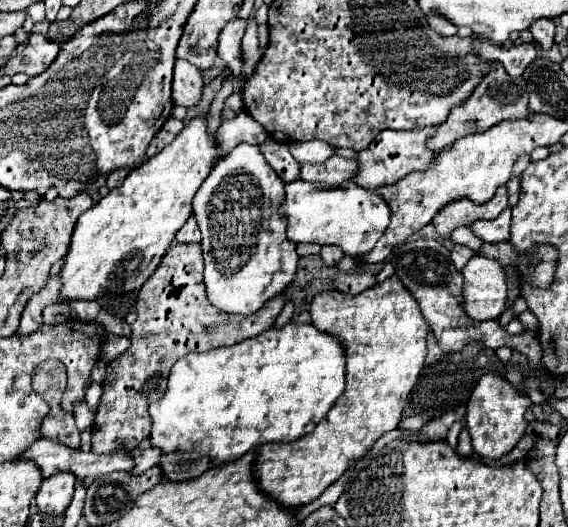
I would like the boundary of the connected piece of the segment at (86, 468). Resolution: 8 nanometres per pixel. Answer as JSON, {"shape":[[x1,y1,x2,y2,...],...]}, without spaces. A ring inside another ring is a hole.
{"shape":[[39,438,31,446,27,446,21,452,19,458,33,460,39,466,43,478,49,478,49,476,53,476,57,472,69,472,79,480,83,480,87,476,99,478,99,476,105,476,105,474,115,472,115,470,131,470,131,466,133,466,133,460,129,458,129,452,125,452,125,450,119,450,119,452,115,452,111,456,105,456,105,454,101,456,101,454,93,454,93,452,83,452,81,448,77,448,77,450,69,448,69,446,61,444,61,442,53,442,53,440,47,440,47,438]]}

